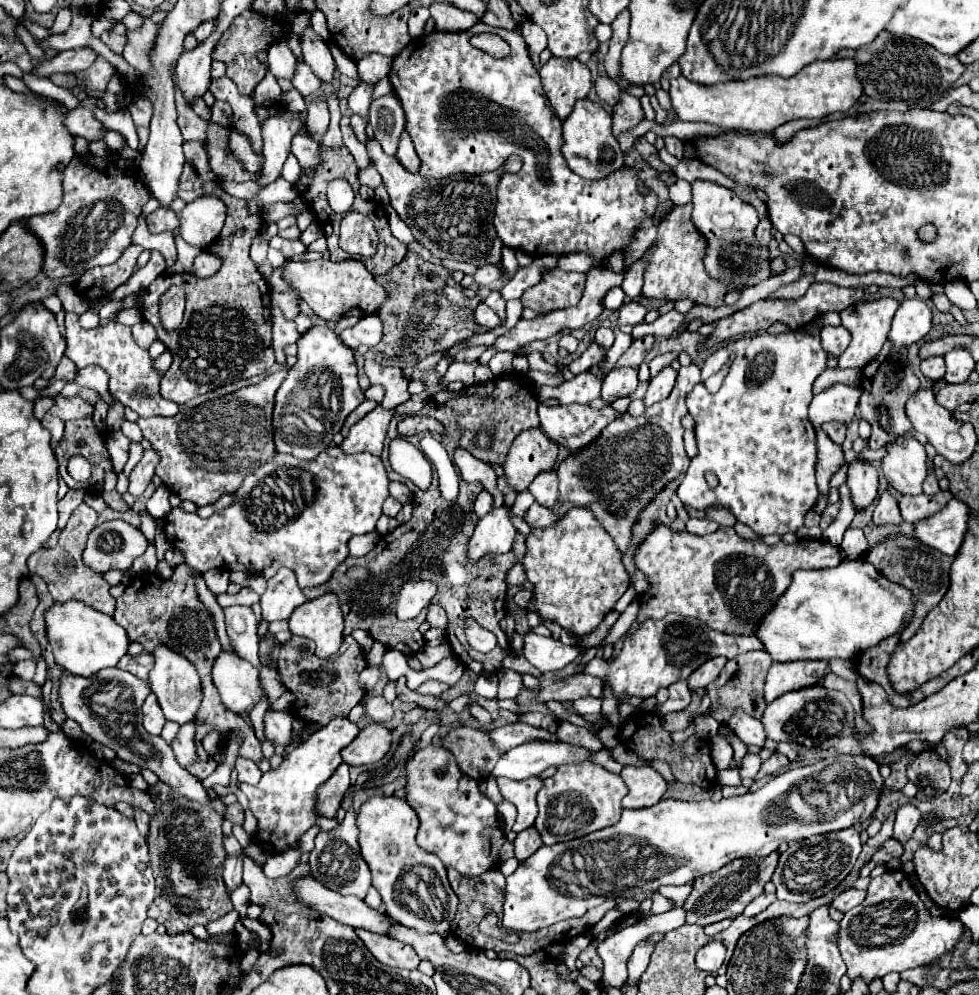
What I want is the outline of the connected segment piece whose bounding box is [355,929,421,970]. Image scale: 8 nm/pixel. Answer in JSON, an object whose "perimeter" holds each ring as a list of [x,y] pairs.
{"perimeter":[[[355,929],[355,933],[365,947],[389,967],[413,970],[421,962],[413,947],[407,943],[401,943],[393,937],[381,937],[379,933],[369,933],[365,929]]]}

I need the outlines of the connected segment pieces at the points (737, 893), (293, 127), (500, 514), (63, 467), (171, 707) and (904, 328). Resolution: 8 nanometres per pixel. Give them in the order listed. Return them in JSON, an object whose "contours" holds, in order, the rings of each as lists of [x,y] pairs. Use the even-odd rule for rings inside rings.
{"contours":[[[[775,851],[767,857],[737,859],[737,861],[731,861],[729,865],[721,867],[719,871],[693,881],[693,891],[683,905],[683,909],[687,913],[687,923],[697,923],[697,925],[705,927],[715,921],[723,921],[723,919],[741,915],[743,909],[755,897],[759,897],[763,893],[763,885],[771,879],[771,875],[777,867],[777,861],[779,861],[779,851]]],[[[277,113],[277,117],[269,117],[269,121],[261,123],[263,133],[263,153],[265,153],[265,167],[263,177],[257,181],[259,186],[265,186],[275,181],[281,175],[281,167],[291,151],[291,139],[301,133],[301,121],[297,117],[305,117],[305,113]]],[[[505,505],[493,509],[485,517],[481,517],[475,527],[475,533],[469,541],[469,559],[511,551],[515,535],[517,529],[511,523],[509,509]]],[[[83,417],[81,421],[67,421],[65,423],[65,441],[57,447],[57,461],[59,473],[71,489],[85,489],[91,495],[99,495],[103,491],[103,479],[107,471],[113,471],[113,463],[107,453],[105,433],[99,431],[93,423],[93,417]],[[81,455],[93,467],[91,479],[85,483],[73,481],[67,473],[67,463],[71,457]]],[[[163,645],[153,651],[153,657],[155,657],[155,667],[149,673],[149,683],[151,683],[151,691],[159,699],[159,705],[165,713],[165,719],[175,721],[179,725],[193,723],[197,717],[197,709],[201,707],[201,697],[203,697],[197,671],[183,655],[175,653]]],[[[905,299],[899,305],[889,331],[889,341],[893,345],[893,357],[889,357],[889,363],[897,365],[897,353],[921,341],[931,331],[931,317],[933,313],[929,305],[921,299]]]]}

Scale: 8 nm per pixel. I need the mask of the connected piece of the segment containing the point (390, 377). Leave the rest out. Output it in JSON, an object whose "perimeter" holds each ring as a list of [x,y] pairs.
{"perimeter":[[[371,359],[365,361],[365,373],[373,385],[381,385],[385,389],[383,407],[397,407],[399,403],[409,399],[409,379],[399,367],[383,367]]]}

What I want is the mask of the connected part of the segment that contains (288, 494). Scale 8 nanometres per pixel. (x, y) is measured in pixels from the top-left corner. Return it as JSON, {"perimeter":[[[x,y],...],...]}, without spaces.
{"perimeter":[[[327,447],[325,451],[321,451],[313,461],[303,461],[303,459],[297,459],[293,455],[275,455],[273,459],[269,459],[265,465],[259,465],[251,475],[247,475],[247,479],[243,481],[243,485],[235,491],[235,503],[227,509],[222,509],[213,513],[211,517],[207,519],[201,519],[197,513],[187,513],[183,511],[181,507],[175,507],[169,515],[167,515],[167,523],[163,525],[163,531],[169,539],[169,543],[179,549],[185,557],[185,563],[191,565],[193,569],[197,569],[199,573],[205,573],[209,569],[217,569],[217,567],[223,567],[223,569],[229,569],[229,571],[249,571],[249,573],[259,573],[263,577],[273,577],[277,573],[279,567],[287,567],[287,569],[293,569],[297,575],[299,575],[299,585],[305,589],[305,587],[315,587],[315,585],[321,585],[325,583],[331,573],[347,559],[349,555],[349,549],[347,549],[347,541],[351,539],[351,535],[363,535],[363,533],[371,533],[375,531],[375,523],[377,519],[383,515],[383,503],[385,499],[389,497],[389,477],[387,477],[387,471],[385,471],[385,465],[381,461],[381,457],[373,457],[371,453],[357,453],[357,455],[347,455],[343,453],[341,447]]]}

